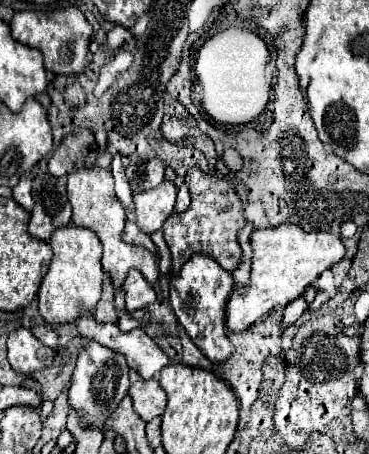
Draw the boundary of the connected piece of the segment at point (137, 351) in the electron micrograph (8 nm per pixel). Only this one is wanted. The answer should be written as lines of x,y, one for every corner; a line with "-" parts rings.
92,314
76,320
76,326
84,338
96,340
102,346
126,356
128,366
134,368
142,380
152,380
166,364
170,364
162,348
152,338
148,338
148,334
142,328
124,334
116,324
100,326
92,318

